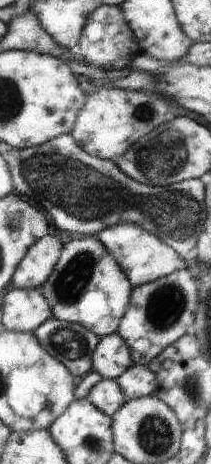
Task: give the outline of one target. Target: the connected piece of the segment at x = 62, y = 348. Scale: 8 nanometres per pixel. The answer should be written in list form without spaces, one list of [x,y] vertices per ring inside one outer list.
[[[51,317],[43,327],[35,331],[41,345],[61,363],[69,367],[69,371],[83,379],[85,375],[95,371],[95,353],[101,343],[101,337],[95,335],[85,325],[67,323]]]

